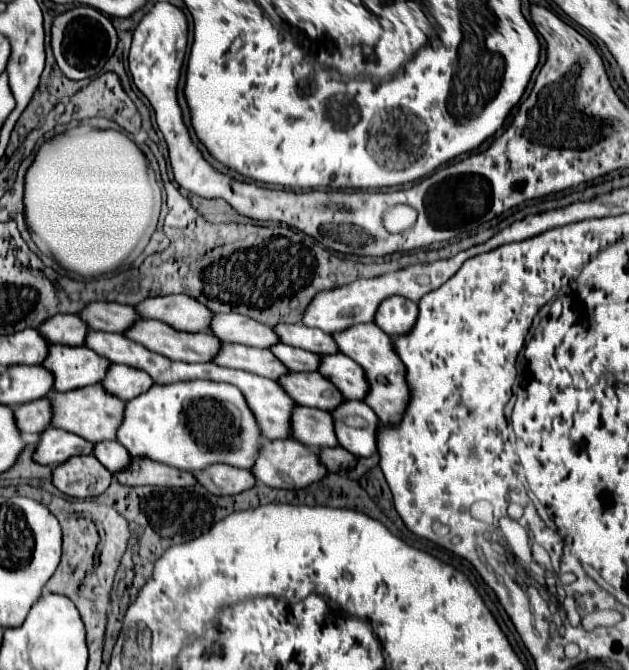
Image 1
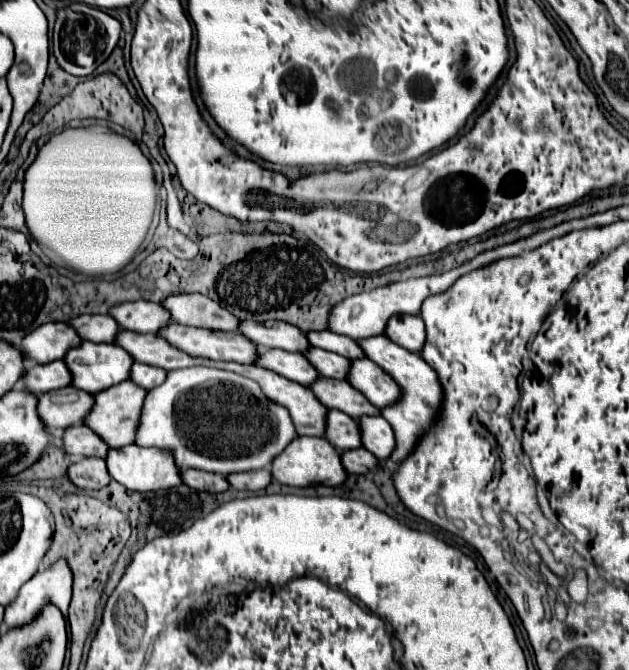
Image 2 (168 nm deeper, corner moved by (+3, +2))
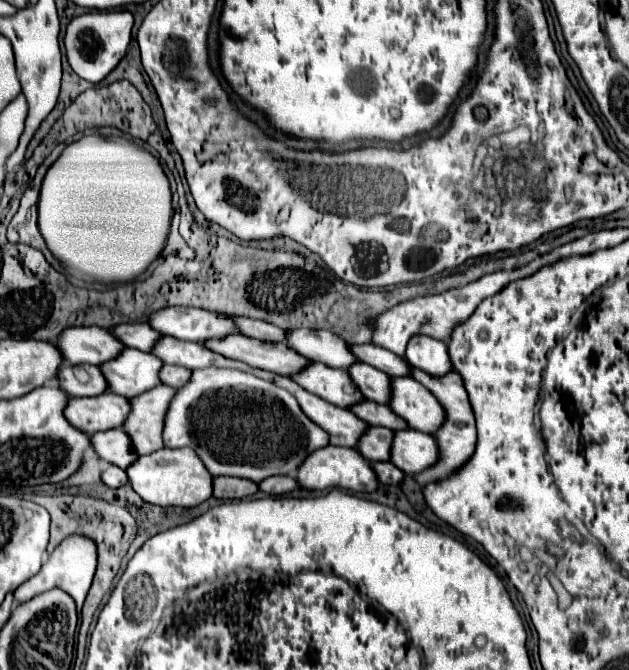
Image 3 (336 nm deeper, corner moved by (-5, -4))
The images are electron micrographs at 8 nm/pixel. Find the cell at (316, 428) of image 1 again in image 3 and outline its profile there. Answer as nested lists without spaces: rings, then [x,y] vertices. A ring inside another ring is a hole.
[[[368,428],[368,432],[360,438],[358,450],[368,462],[388,462],[392,450],[394,432],[388,428]]]

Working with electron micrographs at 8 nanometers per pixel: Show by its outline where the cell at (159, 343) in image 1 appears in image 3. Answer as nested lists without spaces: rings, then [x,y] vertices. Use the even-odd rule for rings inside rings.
[[[230,334],[222,340],[208,340],[206,348],[282,376],[302,372],[310,364],[308,358],[300,356],[298,352],[292,352],[292,348],[288,348],[286,344],[262,342],[242,334]]]

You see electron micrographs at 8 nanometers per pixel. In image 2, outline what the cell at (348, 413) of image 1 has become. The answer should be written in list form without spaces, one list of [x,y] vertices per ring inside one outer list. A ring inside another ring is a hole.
[[[382,416],[358,418],[362,448],[372,452],[378,460],[388,458],[394,450],[394,432]]]

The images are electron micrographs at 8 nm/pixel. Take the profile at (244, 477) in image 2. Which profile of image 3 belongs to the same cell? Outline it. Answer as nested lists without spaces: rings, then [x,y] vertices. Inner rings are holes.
[[[270,476],[260,482],[260,490],[266,494],[286,494],[298,488],[298,480],[290,476]]]

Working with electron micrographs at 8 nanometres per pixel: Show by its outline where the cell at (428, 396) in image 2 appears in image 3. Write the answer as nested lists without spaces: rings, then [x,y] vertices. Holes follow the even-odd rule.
[[[412,368],[412,378],[422,382],[440,400],[440,404],[446,410],[446,422],[442,424],[442,428],[434,436],[438,440],[438,444],[440,444],[440,460],[432,468],[428,468],[428,470],[424,470],[424,472],[414,476],[420,486],[426,486],[430,482],[448,478],[452,472],[456,472],[460,466],[464,466],[470,460],[472,452],[476,450],[476,420],[474,420],[472,404],[468,400],[468,392],[464,388],[464,380],[462,380],[460,374],[450,372],[444,378],[432,378],[426,372],[420,372],[418,368]]]

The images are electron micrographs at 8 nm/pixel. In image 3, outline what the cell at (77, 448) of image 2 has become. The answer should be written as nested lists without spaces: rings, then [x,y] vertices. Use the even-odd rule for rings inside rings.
[[[120,428],[120,430],[106,430],[106,432],[96,432],[92,436],[92,446],[96,450],[96,454],[110,462],[116,464],[120,468],[128,468],[130,464],[134,464],[134,460],[138,460],[136,450],[132,450],[132,440],[130,436]]]

